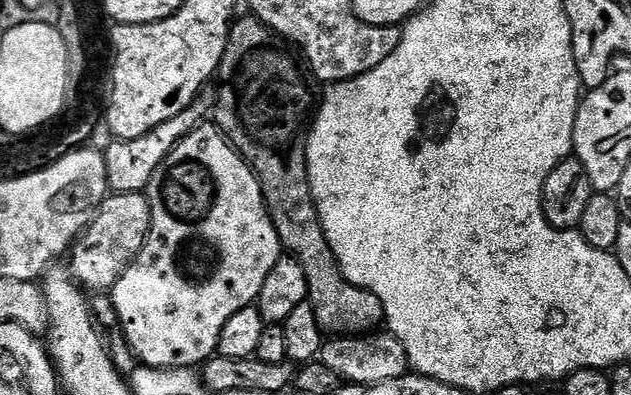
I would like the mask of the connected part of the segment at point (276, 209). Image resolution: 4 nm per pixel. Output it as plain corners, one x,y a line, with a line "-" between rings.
254,16
246,17
231,23
229,40
225,44
217,75
219,90
215,94
213,107
214,125
219,127
231,147
246,160
258,178
280,247
290,257
297,259
305,271
307,301
311,303
313,312
317,312
317,324
324,335
362,336
378,331
385,322
381,300
373,292
345,280
337,264
337,256
333,256
333,248
329,248
329,240
325,240
313,200
307,171
307,135
311,133
313,115
317,110
317,94
311,91
312,79
305,69
304,59
294,49
288,48
287,39
274,34
265,23

